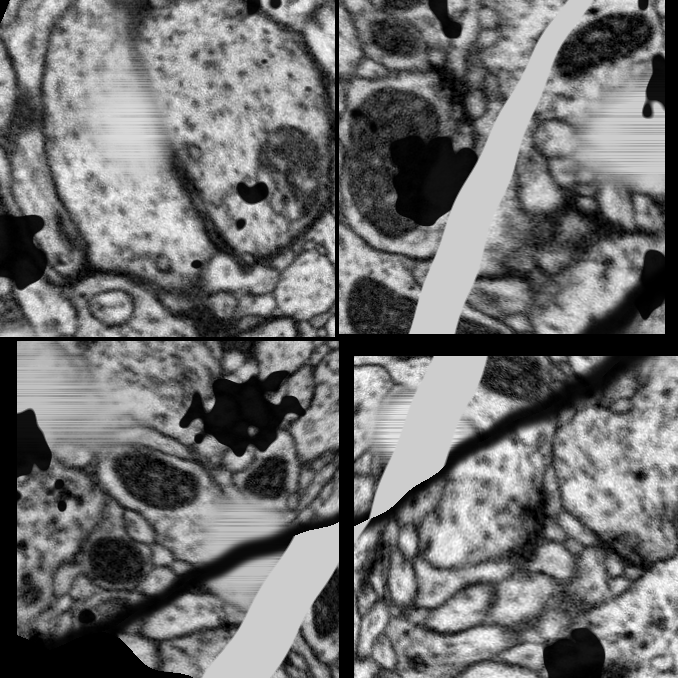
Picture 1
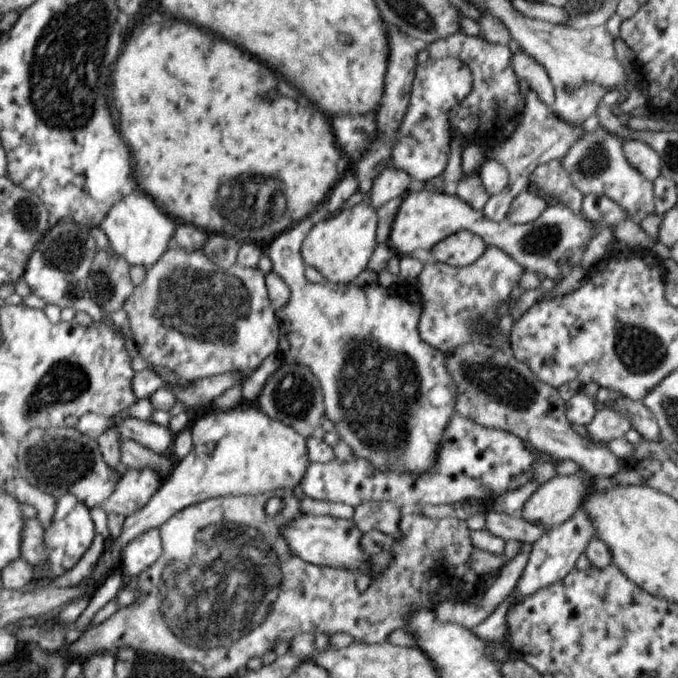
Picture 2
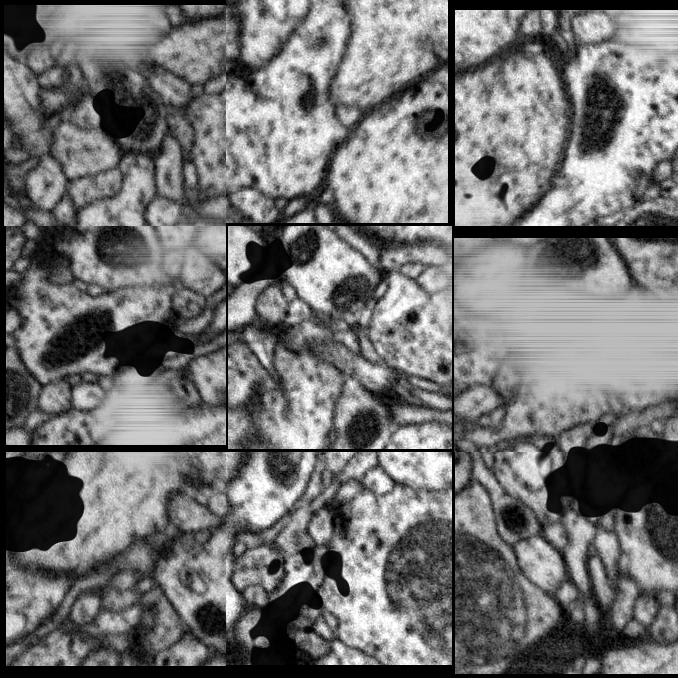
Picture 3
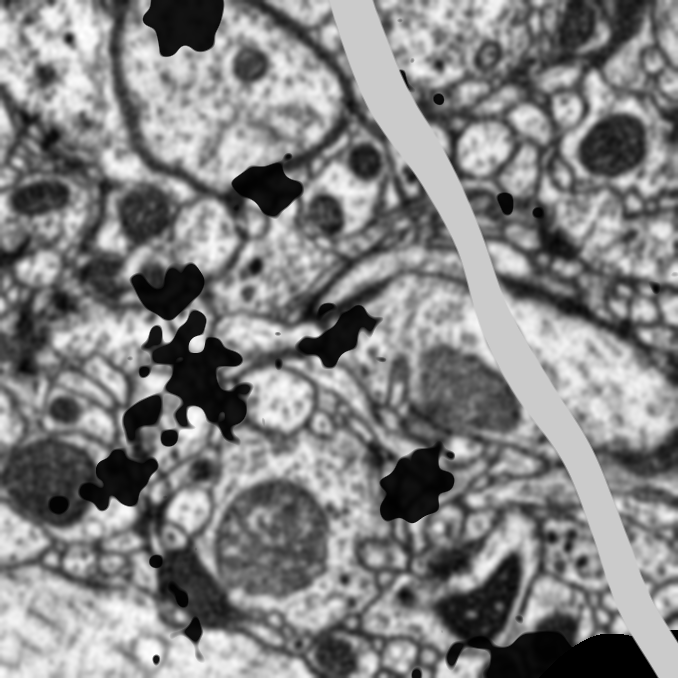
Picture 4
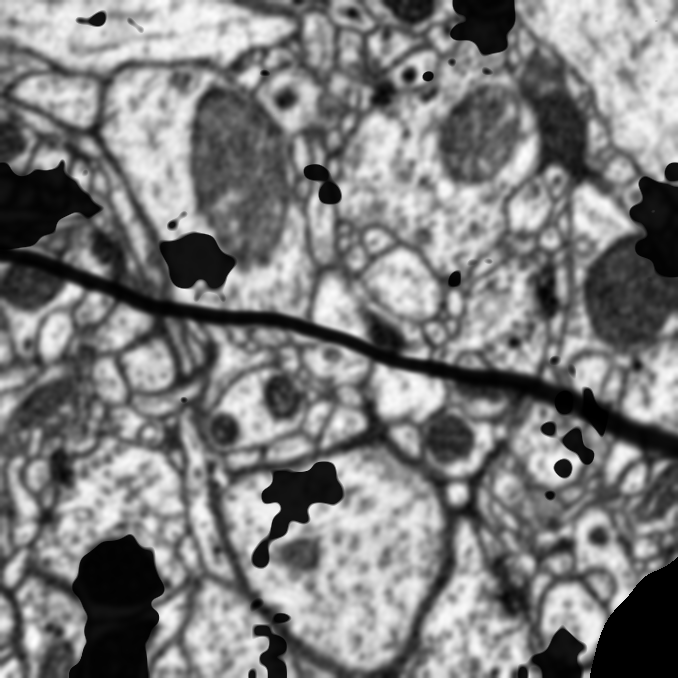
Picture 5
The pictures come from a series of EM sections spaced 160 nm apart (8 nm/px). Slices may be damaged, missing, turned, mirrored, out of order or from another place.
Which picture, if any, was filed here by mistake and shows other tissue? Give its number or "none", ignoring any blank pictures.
none

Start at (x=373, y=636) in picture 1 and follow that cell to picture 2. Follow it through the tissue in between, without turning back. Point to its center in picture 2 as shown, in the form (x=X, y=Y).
(x=608, y=424)

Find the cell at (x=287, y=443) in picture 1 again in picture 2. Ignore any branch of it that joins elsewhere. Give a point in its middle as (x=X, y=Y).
(x=424, y=218)

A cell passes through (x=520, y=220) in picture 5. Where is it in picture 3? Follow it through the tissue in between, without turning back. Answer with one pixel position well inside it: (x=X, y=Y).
(x=542, y=564)

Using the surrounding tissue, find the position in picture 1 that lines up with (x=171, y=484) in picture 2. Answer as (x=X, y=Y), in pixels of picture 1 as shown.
(x=658, y=235)

